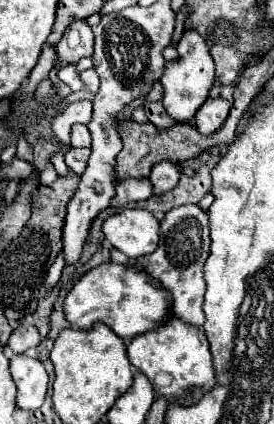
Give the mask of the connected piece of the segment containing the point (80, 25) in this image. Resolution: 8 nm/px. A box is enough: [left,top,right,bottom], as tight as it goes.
[55,20,93,68]

